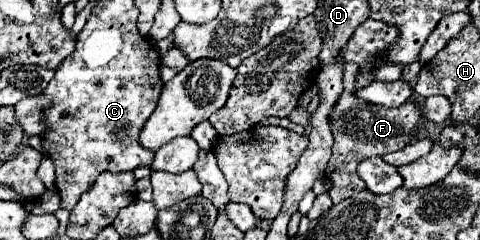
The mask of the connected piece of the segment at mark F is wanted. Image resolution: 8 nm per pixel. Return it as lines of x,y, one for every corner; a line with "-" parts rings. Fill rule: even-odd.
344,64
344,76
342,76
344,92
330,114
330,130
334,134
334,144
332,144
332,158
328,162
326,176
332,182
332,190
328,194
334,204
340,204
342,200
348,200
350,196
366,188
364,180
356,172
362,160
372,158
372,156
384,156
392,150
412,144
414,140
418,140
418,134
422,132
424,120
426,120
420,106
414,102
404,102
398,108
386,108
386,106
364,102
362,98
354,96
356,72
358,72
357,64

